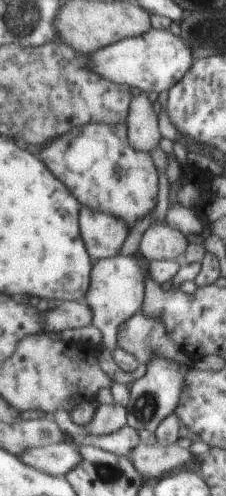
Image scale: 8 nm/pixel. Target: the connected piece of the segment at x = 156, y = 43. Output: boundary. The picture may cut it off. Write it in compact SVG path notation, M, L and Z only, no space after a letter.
M151 28L143 35L125 38L94 51L90 54L90 69L112 83L126 83L130 88L134 87L146 94L159 94L162 91L169 91L180 79L183 79L194 61L196 59L192 47L184 43L180 35L175 37L169 28Z

